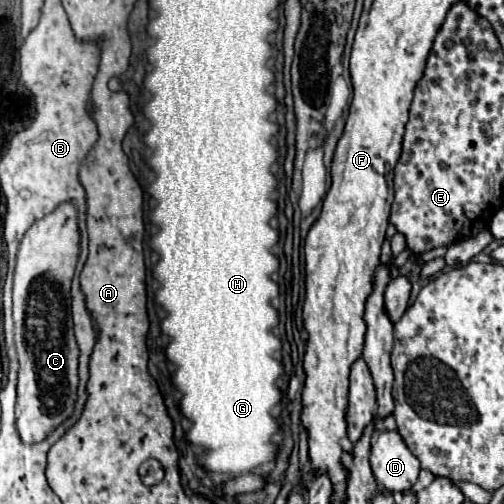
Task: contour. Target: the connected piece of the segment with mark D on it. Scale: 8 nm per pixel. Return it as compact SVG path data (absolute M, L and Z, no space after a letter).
M383 431L371 445L371 471L383 491L407 493L419 475L419 461L397 431Z

